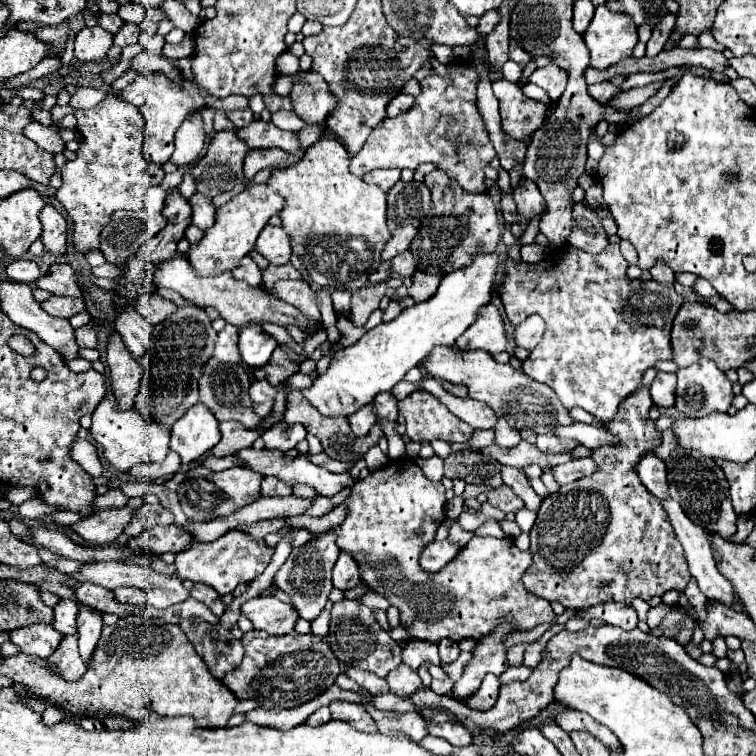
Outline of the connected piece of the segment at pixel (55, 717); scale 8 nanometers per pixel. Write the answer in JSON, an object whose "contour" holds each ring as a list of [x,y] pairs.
{"contour":[[[46,707],[46,711],[44,711],[44,715],[42,715],[42,723],[44,725],[56,725],[58,721],[62,721],[64,719],[64,715],[62,715],[62,711],[58,711],[58,709],[54,709],[54,707]]]}

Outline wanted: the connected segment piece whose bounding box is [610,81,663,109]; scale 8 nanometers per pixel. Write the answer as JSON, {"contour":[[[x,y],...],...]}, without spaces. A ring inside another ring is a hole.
{"contour":[[[660,81],[660,83],[646,85],[646,87],[634,87],[634,89],[630,89],[630,91],[624,91],[624,93],[620,93],[620,95],[616,95],[610,103],[612,103],[614,109],[632,109],[632,107],[638,107],[638,105],[642,105],[648,97],[652,97],[652,95],[660,89],[662,83],[663,82]]]}

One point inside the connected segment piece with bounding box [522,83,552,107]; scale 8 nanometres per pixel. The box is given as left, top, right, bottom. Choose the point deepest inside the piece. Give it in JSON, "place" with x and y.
{"place":[530,90]}

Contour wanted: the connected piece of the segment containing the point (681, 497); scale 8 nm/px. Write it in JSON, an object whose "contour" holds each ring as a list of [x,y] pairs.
{"contour":[[[676,447],[666,459],[666,467],[670,497],[678,499],[680,507],[696,525],[704,527],[706,531],[718,531],[724,539],[730,541],[736,535],[736,513],[730,501],[724,471],[714,463],[714,459],[702,459],[698,457],[698,451],[682,451]]]}

